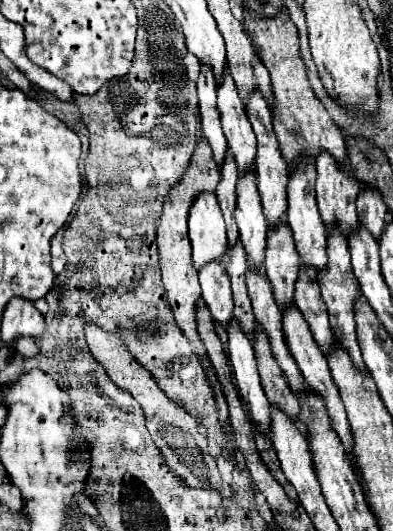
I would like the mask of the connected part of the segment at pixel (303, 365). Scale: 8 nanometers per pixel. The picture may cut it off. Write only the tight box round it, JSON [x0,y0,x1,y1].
[283,307,351,459]

